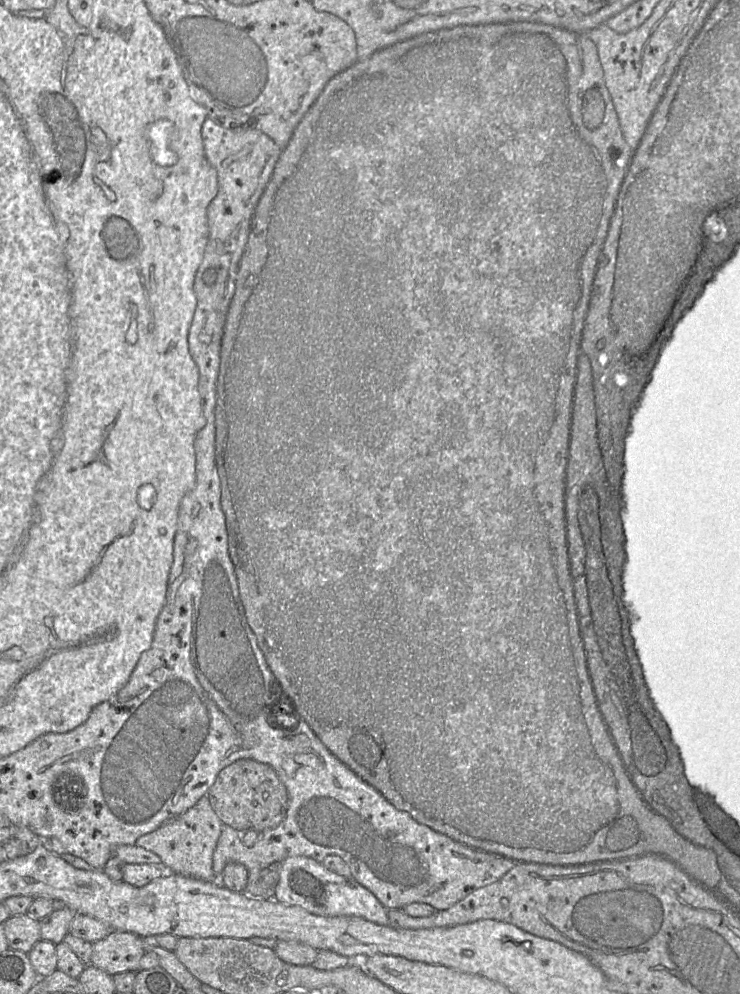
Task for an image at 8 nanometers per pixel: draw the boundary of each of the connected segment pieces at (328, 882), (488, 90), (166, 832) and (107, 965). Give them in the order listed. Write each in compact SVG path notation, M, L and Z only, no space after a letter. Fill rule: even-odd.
M305 856L286 858L281 862L279 883L274 900L285 905L300 906L319 916L357 916L379 925L389 925L388 909L376 896L351 877L343 877Z
M542 33L511 34L495 44L482 44L473 39L456 39L412 48L383 73L359 78L336 92L321 112L307 151L302 156L295 172L275 194L267 231L267 260L245 304L225 376L225 414L228 433L224 466L236 514L234 516L236 535L228 536L228 551L235 569L240 599L247 621L283 693L290 698L296 710L298 710L297 707L305 707L309 715L322 725L370 727L379 730L385 743L385 754L382 759L375 741L370 737L362 741L355 739L352 745L349 742L350 750L348 750L351 755L354 755L355 761L360 760L366 765L366 771L370 774L376 767L376 778L360 774L327 744L324 745L360 779L369 779L381 788L398 807L410 812L410 805L412 805L427 816L441 820L475 838L491 840L520 849L537 848L556 853L574 852L587 843L594 848L599 848L596 847L596 838L590 841L599 829L613 820L617 812L617 791L613 773L597 756L583 718L579 682L568 636L565 602L554 571L546 523L533 492L536 456L553 421L560 382L572 382L571 405L573 405L577 359L581 353L580 341L584 320L599 258L608 232L606 229L608 217L604 215L601 221L606 189L606 175L599 158L592 147L579 136L567 109L566 60L555 47L550 47L550 41L545 35Z
M203 796L184 813L164 822L156 830L140 836L135 845L158 855L165 872L219 883L220 875L213 871L213 854L221 836L222 826L208 797Z
M110 931L109 934L93 943L90 964L107 972L111 976L122 972L140 970L140 960L146 952L146 941L130 932Z

